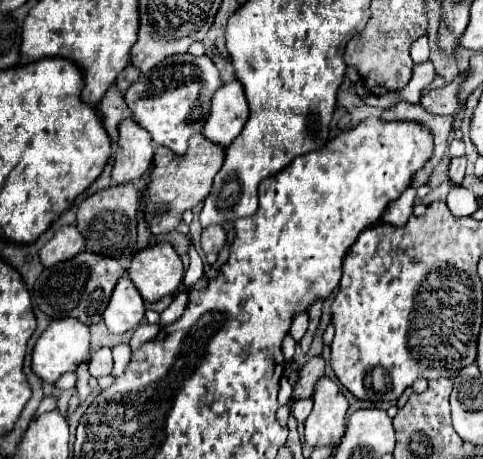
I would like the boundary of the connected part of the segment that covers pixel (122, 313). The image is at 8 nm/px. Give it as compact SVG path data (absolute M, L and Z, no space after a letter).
M123 274L111 294L111 300L103 312L103 322L113 334L133 332L145 316L145 302L139 296L139 290Z

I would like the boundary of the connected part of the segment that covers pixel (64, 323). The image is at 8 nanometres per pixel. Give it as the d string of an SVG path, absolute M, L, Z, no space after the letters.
M71 318L55 320L45 328L45 332L35 342L35 348L31 354L31 370L43 382L55 384L59 376L63 376L65 372L75 372L81 360L87 356L87 352L89 352L89 328L79 320L71 320Z

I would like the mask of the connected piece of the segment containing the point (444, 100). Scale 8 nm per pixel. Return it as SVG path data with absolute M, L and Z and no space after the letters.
M461 72L453 82L441 86L441 88L433 88L427 94L421 96L421 104L425 110L429 110L431 114L453 114L459 106L457 102L457 88L463 82L465 72Z

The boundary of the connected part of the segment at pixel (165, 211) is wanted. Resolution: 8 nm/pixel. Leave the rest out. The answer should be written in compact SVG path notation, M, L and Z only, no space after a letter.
M203 134L191 136L189 148L183 156L175 156L171 150L167 150L163 146L155 146L153 166L151 166L151 174L149 174L147 192L145 192L145 210L143 210L145 222L149 224L149 230L153 236L175 230L181 222L183 212L207 198L213 178L221 170L223 160L225 160L225 150L221 146L205 140Z

